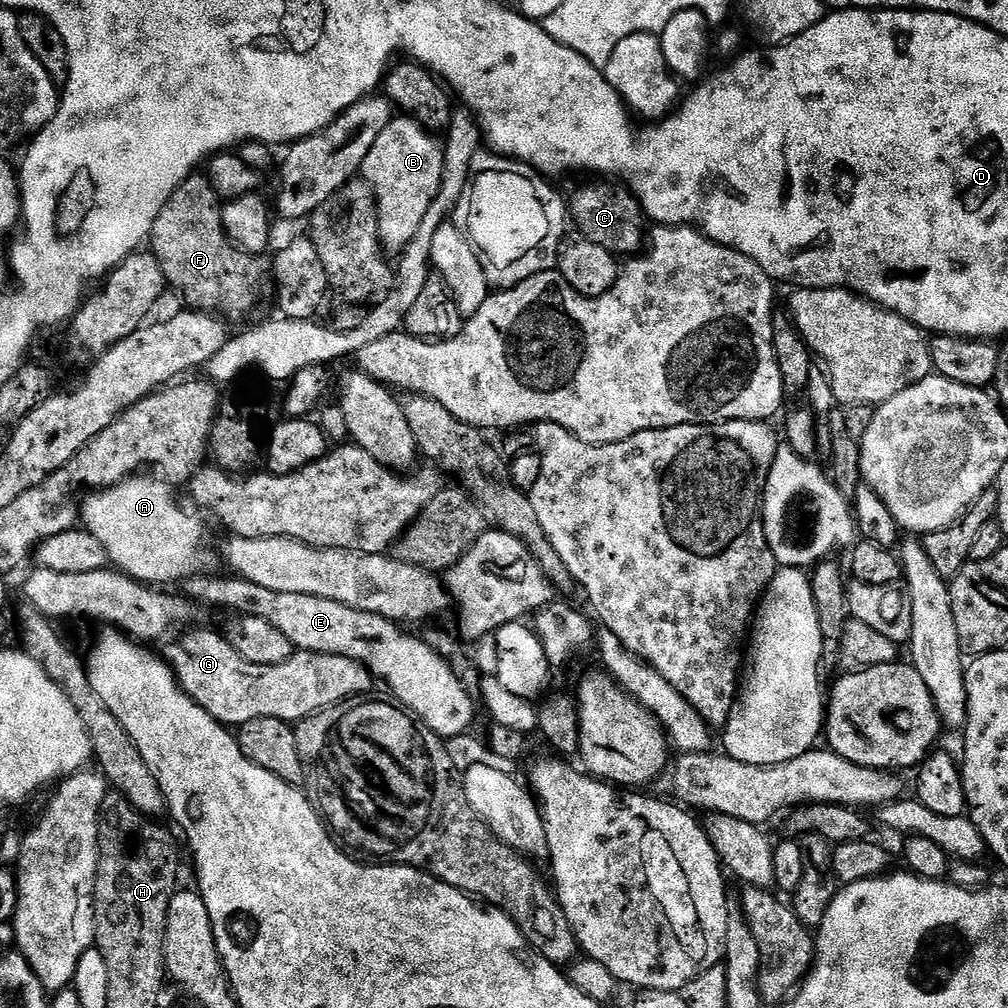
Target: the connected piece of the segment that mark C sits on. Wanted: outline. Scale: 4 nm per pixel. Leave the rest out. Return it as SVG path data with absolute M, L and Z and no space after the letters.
M596 182L580 187L568 200L569 217L581 239L602 246L617 258L631 258L646 244L646 217L640 203L631 191L620 182Z

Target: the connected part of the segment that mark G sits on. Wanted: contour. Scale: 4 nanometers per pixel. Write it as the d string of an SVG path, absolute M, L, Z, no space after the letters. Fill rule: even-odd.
M192 631L179 637L180 653L174 659L180 689L225 726L239 726L254 718L299 722L343 700L371 693L374 684L367 666L338 654L296 650L286 662L255 664L244 660L223 635Z

